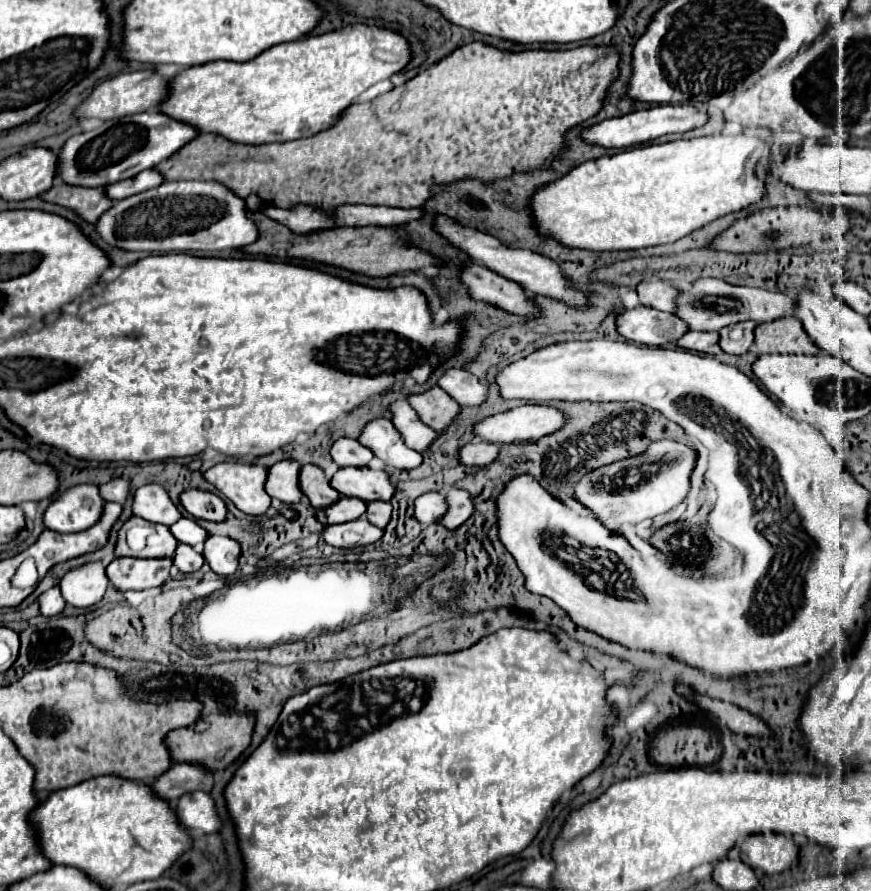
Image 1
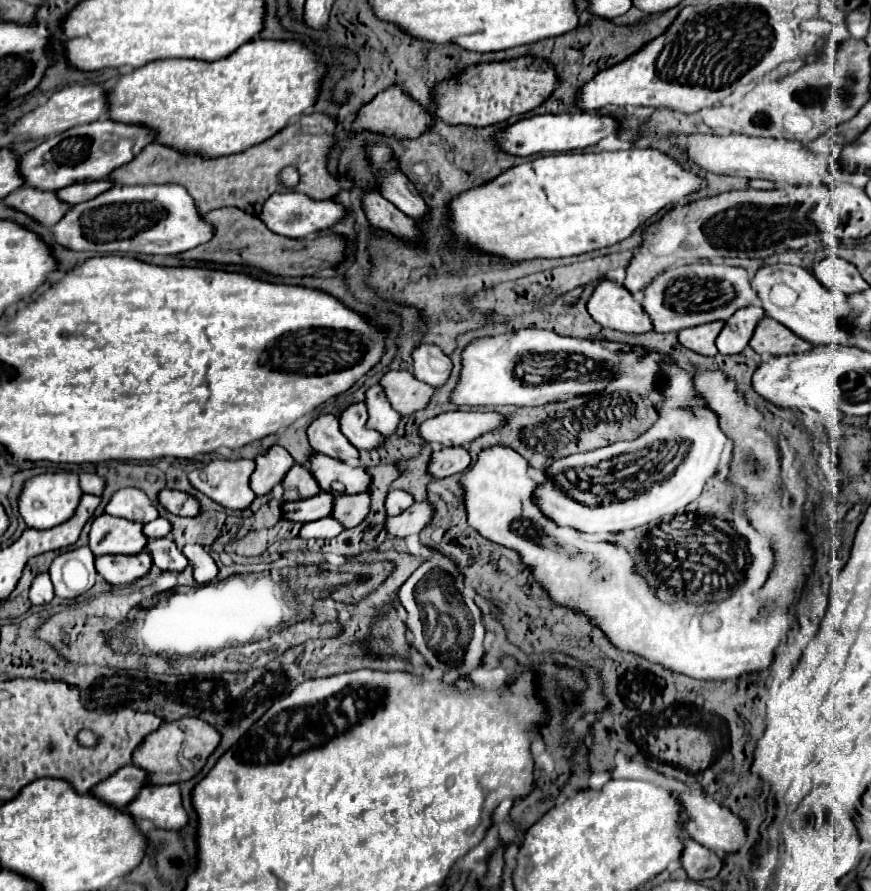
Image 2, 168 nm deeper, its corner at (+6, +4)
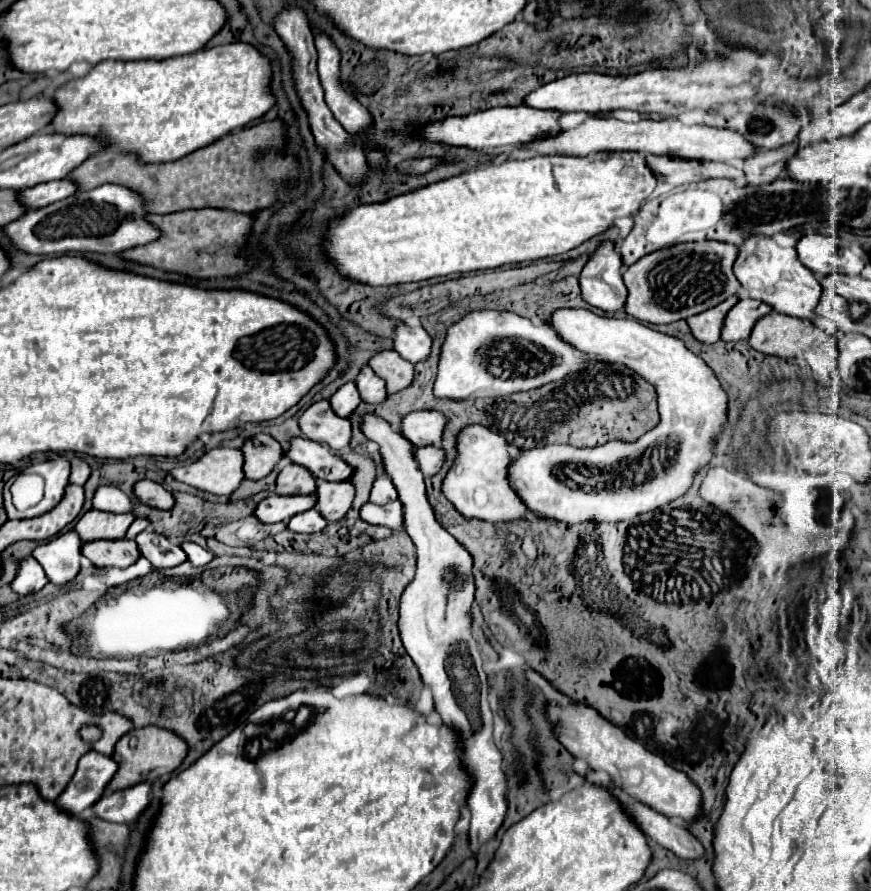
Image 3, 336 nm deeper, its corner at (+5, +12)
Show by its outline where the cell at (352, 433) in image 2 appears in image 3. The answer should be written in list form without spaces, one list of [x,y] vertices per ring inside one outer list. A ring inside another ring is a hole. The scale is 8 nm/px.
[[[355,382],[343,384],[343,386],[329,398],[331,408],[333,408],[339,416],[343,416],[343,418],[347,418],[347,416],[357,408],[359,402],[361,402],[361,398],[359,398],[359,392],[357,392]]]

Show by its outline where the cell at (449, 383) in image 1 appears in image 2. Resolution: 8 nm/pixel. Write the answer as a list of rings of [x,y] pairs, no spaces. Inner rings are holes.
[[[422,344],[412,352],[414,376],[434,388],[442,388],[452,372],[450,358],[432,344]]]

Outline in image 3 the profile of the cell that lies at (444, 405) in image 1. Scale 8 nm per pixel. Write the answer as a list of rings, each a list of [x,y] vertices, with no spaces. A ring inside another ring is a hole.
[[[383,350],[377,352],[369,366],[387,382],[387,392],[393,394],[397,390],[403,390],[413,382],[413,364],[405,362],[395,350]]]

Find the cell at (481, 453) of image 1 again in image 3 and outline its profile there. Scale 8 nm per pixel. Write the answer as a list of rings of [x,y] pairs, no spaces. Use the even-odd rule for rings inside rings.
[[[423,446],[423,448],[415,448],[413,450],[413,458],[421,470],[421,474],[437,474],[443,460],[445,460],[445,452],[437,446]]]

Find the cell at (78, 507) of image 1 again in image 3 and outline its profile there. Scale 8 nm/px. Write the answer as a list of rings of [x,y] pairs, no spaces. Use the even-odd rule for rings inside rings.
[[[49,453],[49,458],[42,461],[41,464],[38,462],[31,464],[26,469],[24,469],[21,473],[35,473],[41,474],[43,478],[45,478],[45,496],[43,496],[43,500],[37,504],[37,506],[31,506],[31,508],[27,508],[27,510],[23,510],[23,512],[19,512],[13,504],[11,504],[11,500],[9,500],[9,486],[13,484],[13,480],[9,480],[7,484],[5,484],[5,490],[3,490],[3,500],[5,500],[5,512],[7,512],[7,518],[9,520],[21,520],[21,518],[35,518],[37,514],[45,514],[45,512],[49,512],[61,498],[63,498],[63,494],[65,494],[65,486],[69,484],[69,460],[58,453]]]

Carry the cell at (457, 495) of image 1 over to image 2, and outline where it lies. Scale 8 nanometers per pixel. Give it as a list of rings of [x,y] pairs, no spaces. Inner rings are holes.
[[[416,502],[408,510],[404,510],[400,516],[390,516],[386,520],[386,530],[390,536],[406,538],[410,534],[418,534],[424,526],[430,524],[434,516],[434,506],[426,502]]]

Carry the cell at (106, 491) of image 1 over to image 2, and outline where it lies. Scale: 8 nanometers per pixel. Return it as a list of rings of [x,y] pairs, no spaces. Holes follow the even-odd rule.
[[[80,474],[80,486],[84,488],[84,492],[88,494],[96,494],[96,496],[102,496],[104,492],[104,486],[106,486],[106,480],[100,478],[98,474]]]

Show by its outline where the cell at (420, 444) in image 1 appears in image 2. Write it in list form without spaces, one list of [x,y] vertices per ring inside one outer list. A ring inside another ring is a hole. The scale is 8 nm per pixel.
[[[380,384],[372,386],[366,392],[366,406],[368,406],[368,428],[380,432],[382,436],[392,436],[402,420],[402,414],[398,414],[392,404],[388,402],[384,390]]]

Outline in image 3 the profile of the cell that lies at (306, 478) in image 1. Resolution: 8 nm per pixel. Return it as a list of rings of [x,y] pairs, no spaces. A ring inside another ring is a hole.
[[[287,464],[277,476],[275,494],[281,496],[295,496],[295,494],[315,494],[315,478],[297,464]]]

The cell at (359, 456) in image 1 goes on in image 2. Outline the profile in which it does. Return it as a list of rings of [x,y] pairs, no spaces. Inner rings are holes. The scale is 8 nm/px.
[[[330,414],[320,416],[310,424],[308,438],[310,438],[310,446],[320,454],[326,454],[342,462],[358,460],[358,450],[348,442],[348,438],[344,438],[338,420]]]

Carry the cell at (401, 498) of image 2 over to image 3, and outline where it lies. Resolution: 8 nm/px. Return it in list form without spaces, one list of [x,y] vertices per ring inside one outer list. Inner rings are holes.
[[[377,476],[375,482],[373,482],[373,488],[371,488],[369,502],[387,504],[387,502],[393,502],[393,500],[397,500],[397,490],[395,490],[393,482],[389,482],[387,476]]]

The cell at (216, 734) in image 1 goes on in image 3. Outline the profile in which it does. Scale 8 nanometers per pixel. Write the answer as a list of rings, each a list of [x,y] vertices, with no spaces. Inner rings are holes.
[[[155,726],[131,730],[131,732],[123,734],[121,740],[115,744],[115,750],[113,750],[111,758],[117,762],[119,768],[117,768],[115,776],[111,778],[111,782],[107,784],[105,792],[109,794],[109,792],[115,792],[115,790],[135,786],[139,782],[151,782],[155,778],[171,774],[173,770],[179,768],[185,754],[187,754],[185,742],[181,742],[181,738],[177,738],[175,734],[169,734],[169,730],[161,730],[161,728],[155,728]]]

